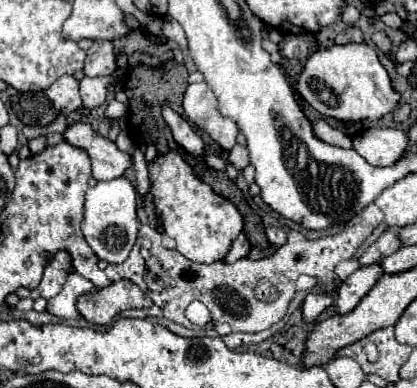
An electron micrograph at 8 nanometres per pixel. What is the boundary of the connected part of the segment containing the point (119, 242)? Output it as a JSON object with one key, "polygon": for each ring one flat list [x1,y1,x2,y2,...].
{"polygon":[[118,177,112,181,98,181,94,187,88,189,84,203,82,233,98,259,104,259,112,265,126,261,138,235,136,203,138,203,136,189,126,177]]}

